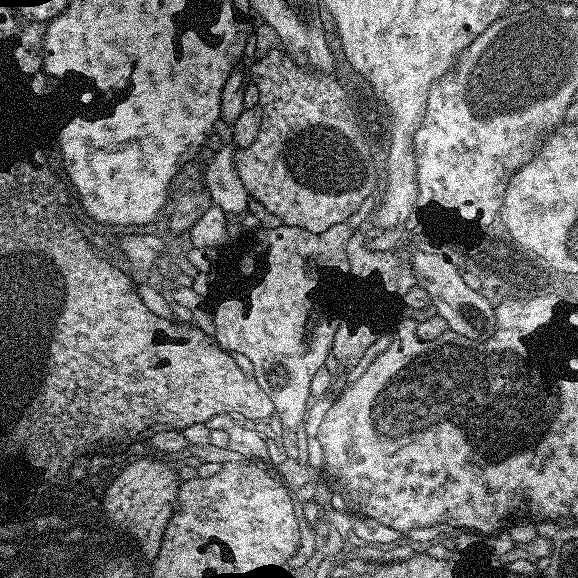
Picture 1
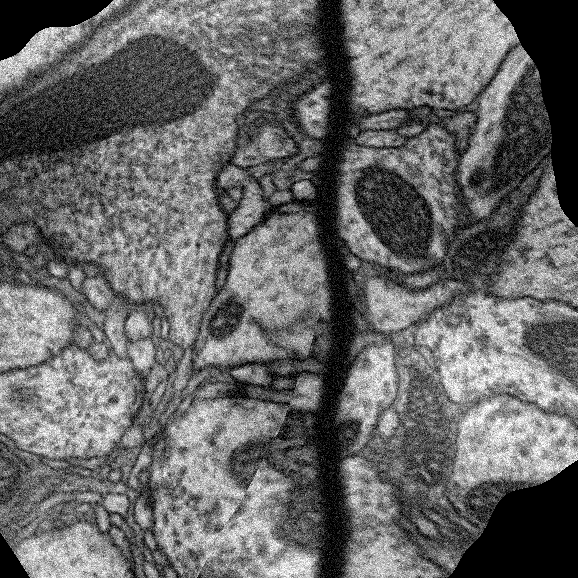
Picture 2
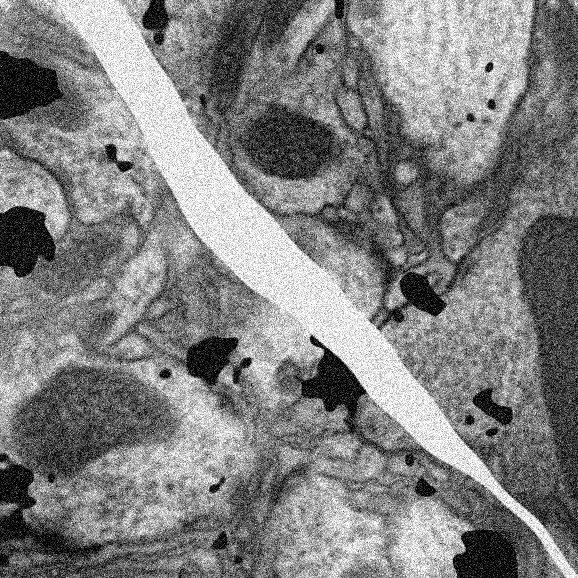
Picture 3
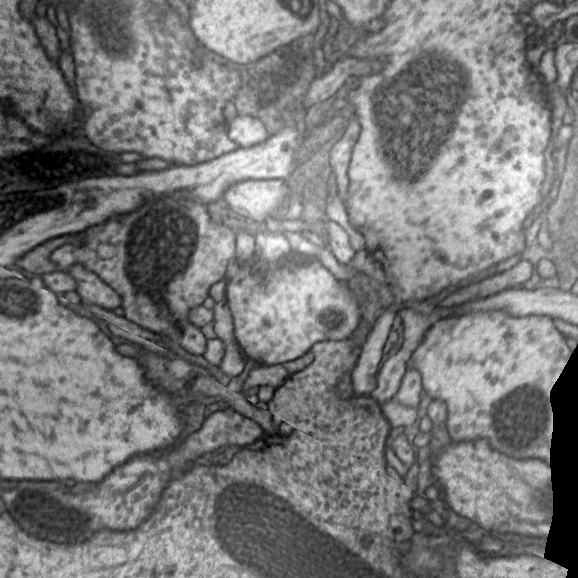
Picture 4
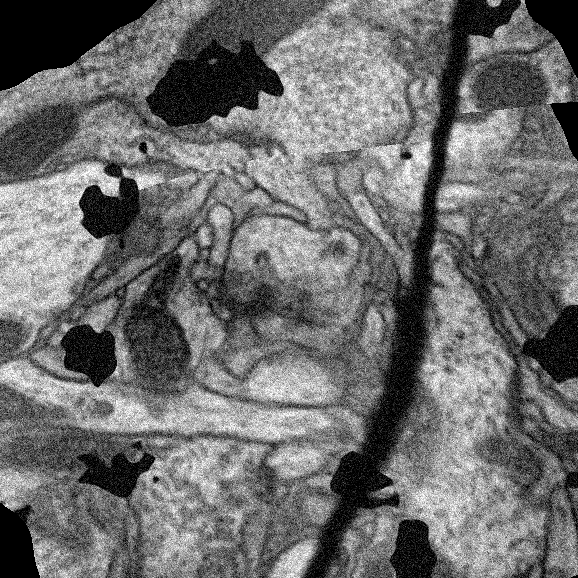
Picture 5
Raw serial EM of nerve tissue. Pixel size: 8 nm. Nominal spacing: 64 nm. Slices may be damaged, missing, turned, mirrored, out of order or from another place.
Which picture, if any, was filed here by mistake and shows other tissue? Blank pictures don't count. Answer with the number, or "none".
none

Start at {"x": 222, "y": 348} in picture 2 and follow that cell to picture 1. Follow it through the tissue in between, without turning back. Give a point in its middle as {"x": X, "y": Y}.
{"x": 293, "y": 292}

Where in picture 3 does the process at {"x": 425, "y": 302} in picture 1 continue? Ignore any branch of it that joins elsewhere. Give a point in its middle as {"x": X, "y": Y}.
{"x": 162, "y": 306}

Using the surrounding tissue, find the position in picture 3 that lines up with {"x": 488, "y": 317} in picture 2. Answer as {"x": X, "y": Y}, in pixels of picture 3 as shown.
{"x": 123, "y": 143}

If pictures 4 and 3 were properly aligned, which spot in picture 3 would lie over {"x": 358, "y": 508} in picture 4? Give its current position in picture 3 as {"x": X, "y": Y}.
{"x": 500, "y": 383}

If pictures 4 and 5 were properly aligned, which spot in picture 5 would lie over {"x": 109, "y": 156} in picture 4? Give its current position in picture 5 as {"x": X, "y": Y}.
{"x": 137, "y": 454}

